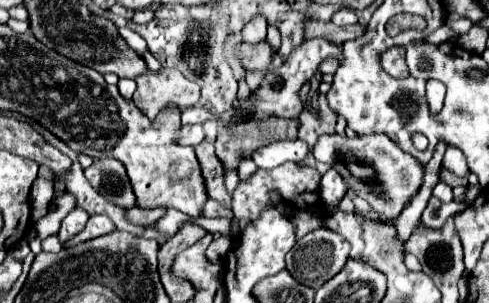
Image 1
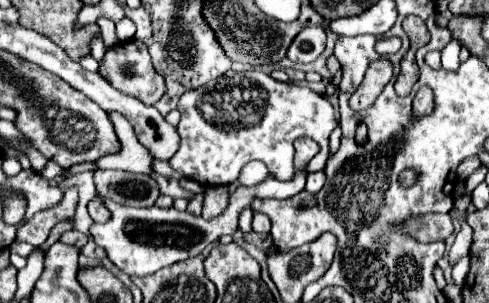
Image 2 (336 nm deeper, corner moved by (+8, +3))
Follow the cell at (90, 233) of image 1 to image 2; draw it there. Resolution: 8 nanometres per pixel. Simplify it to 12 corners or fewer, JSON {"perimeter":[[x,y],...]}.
{"perimeter":[[64,232],[60,242],[72,244],[80,250],[88,236],[78,232]]}

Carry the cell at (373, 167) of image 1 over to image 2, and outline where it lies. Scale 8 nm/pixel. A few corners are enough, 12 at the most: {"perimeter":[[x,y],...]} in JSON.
{"perimeter":[[298,138],[296,176],[238,186],[212,220],[106,198],[90,234],[128,276],[202,254],[238,230],[254,198],[292,198],[320,148]]}

